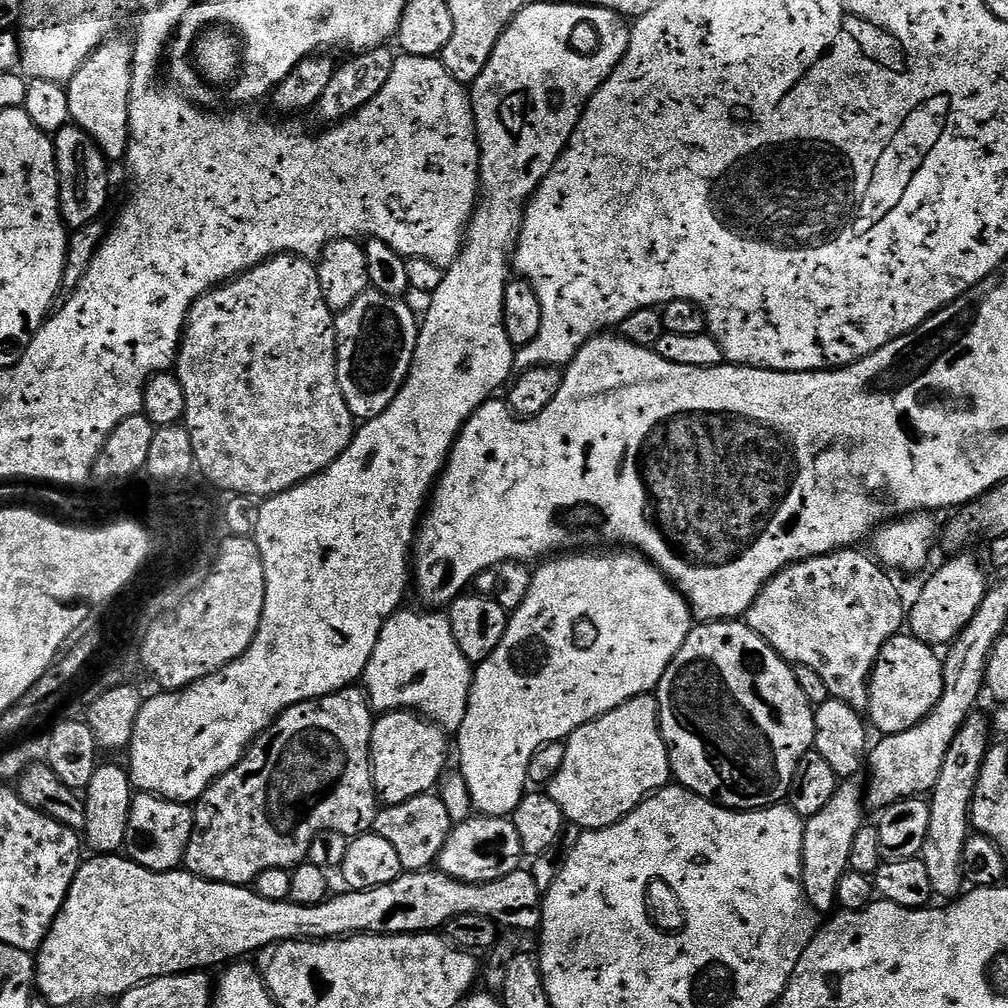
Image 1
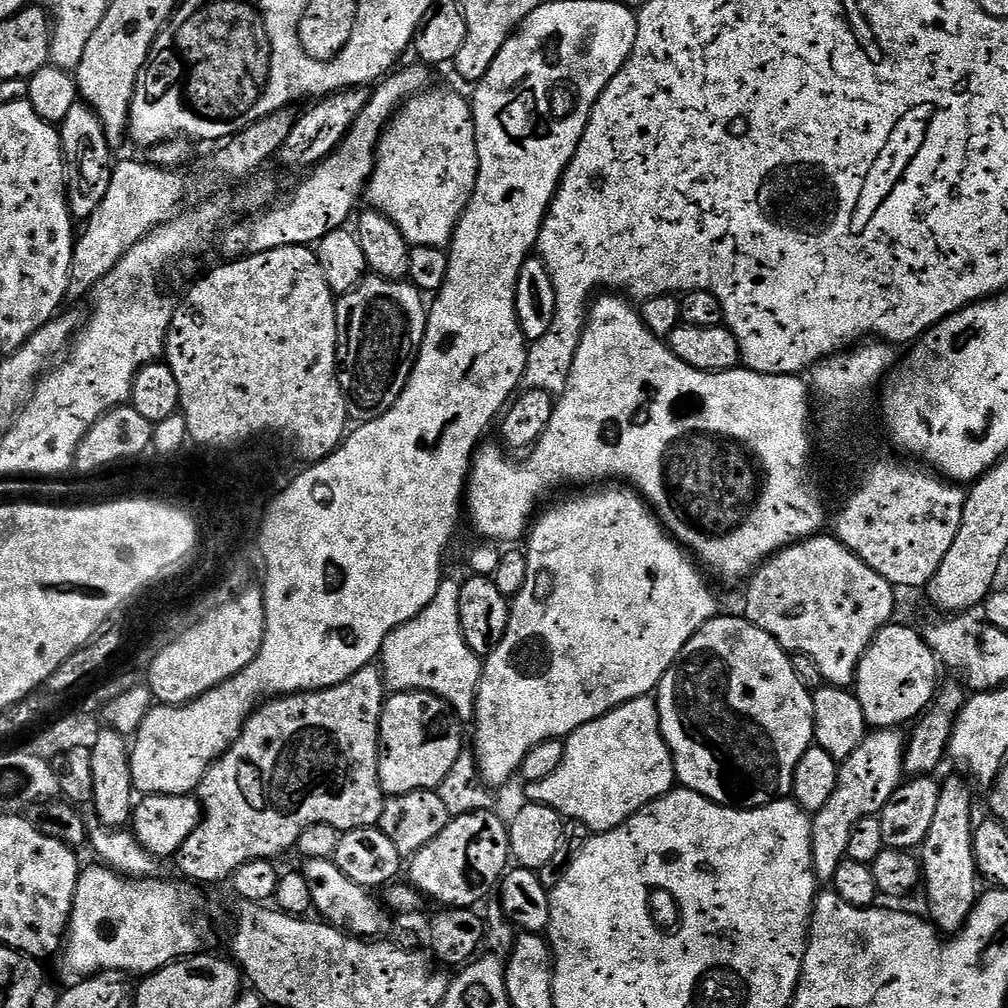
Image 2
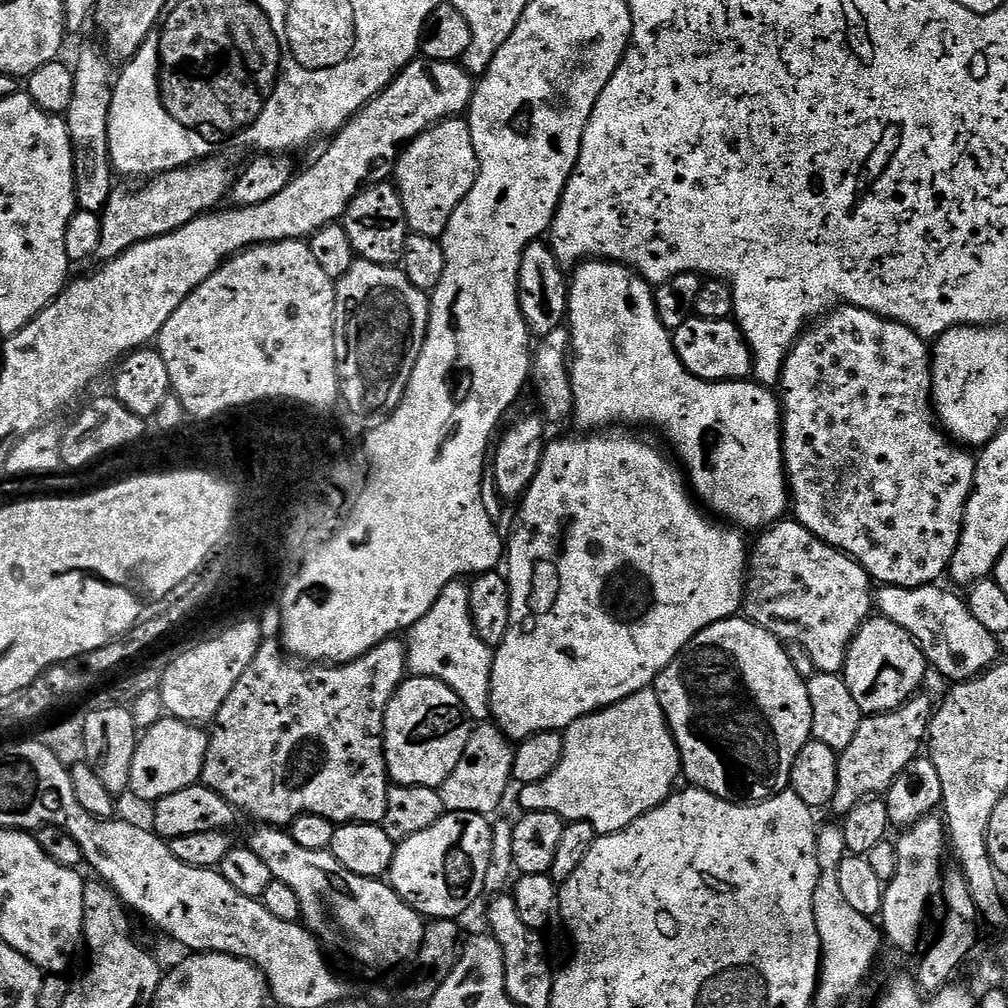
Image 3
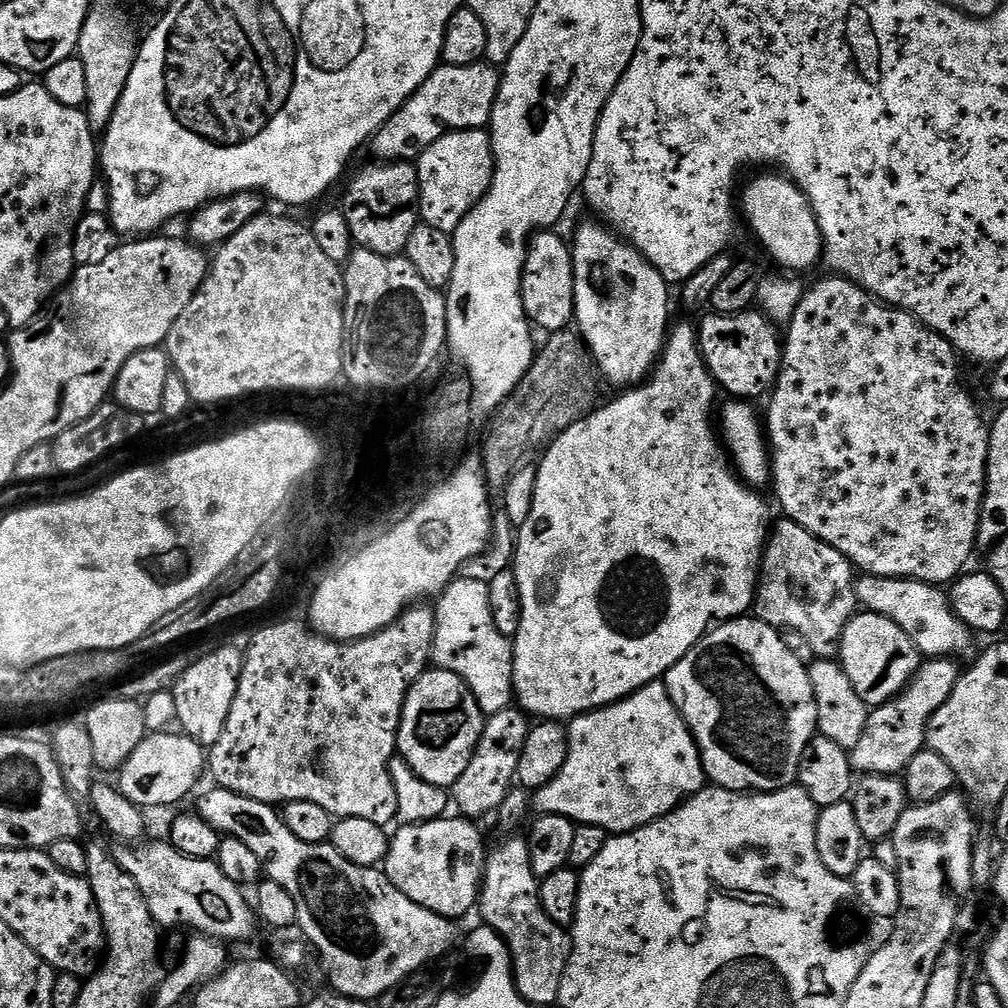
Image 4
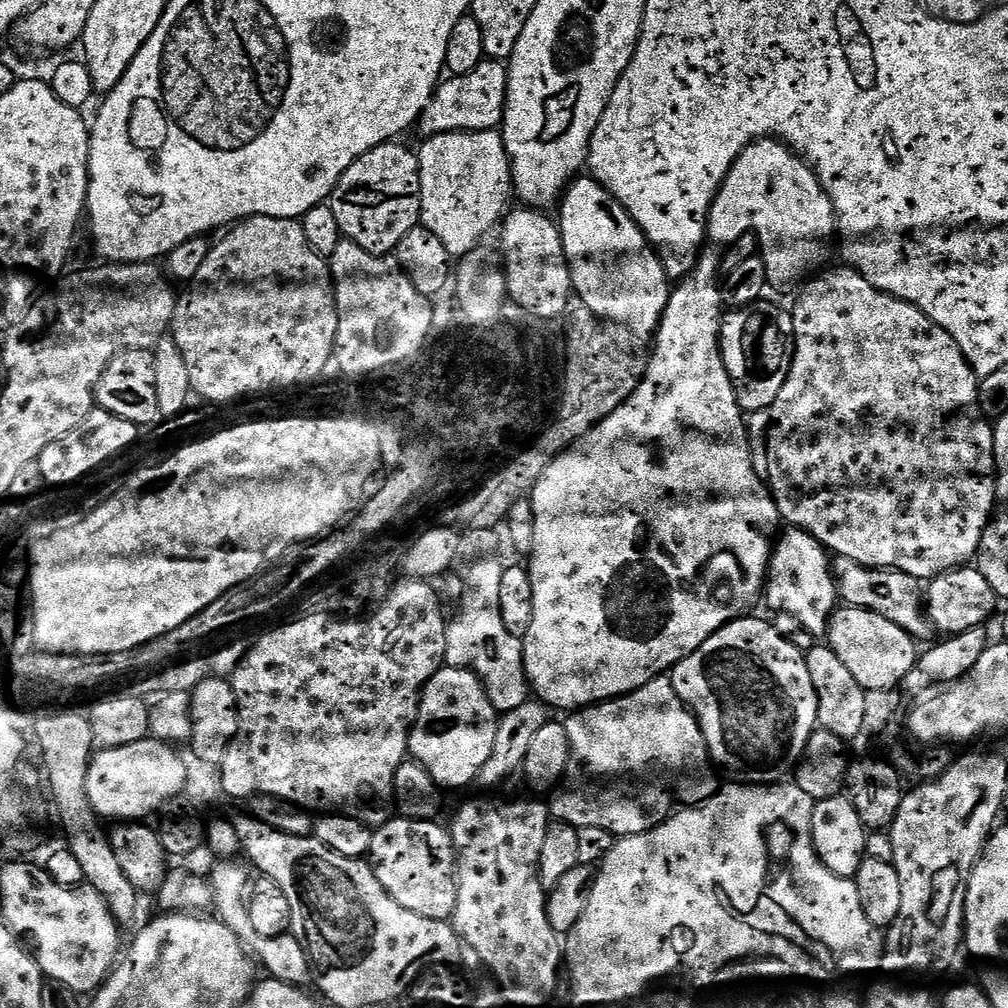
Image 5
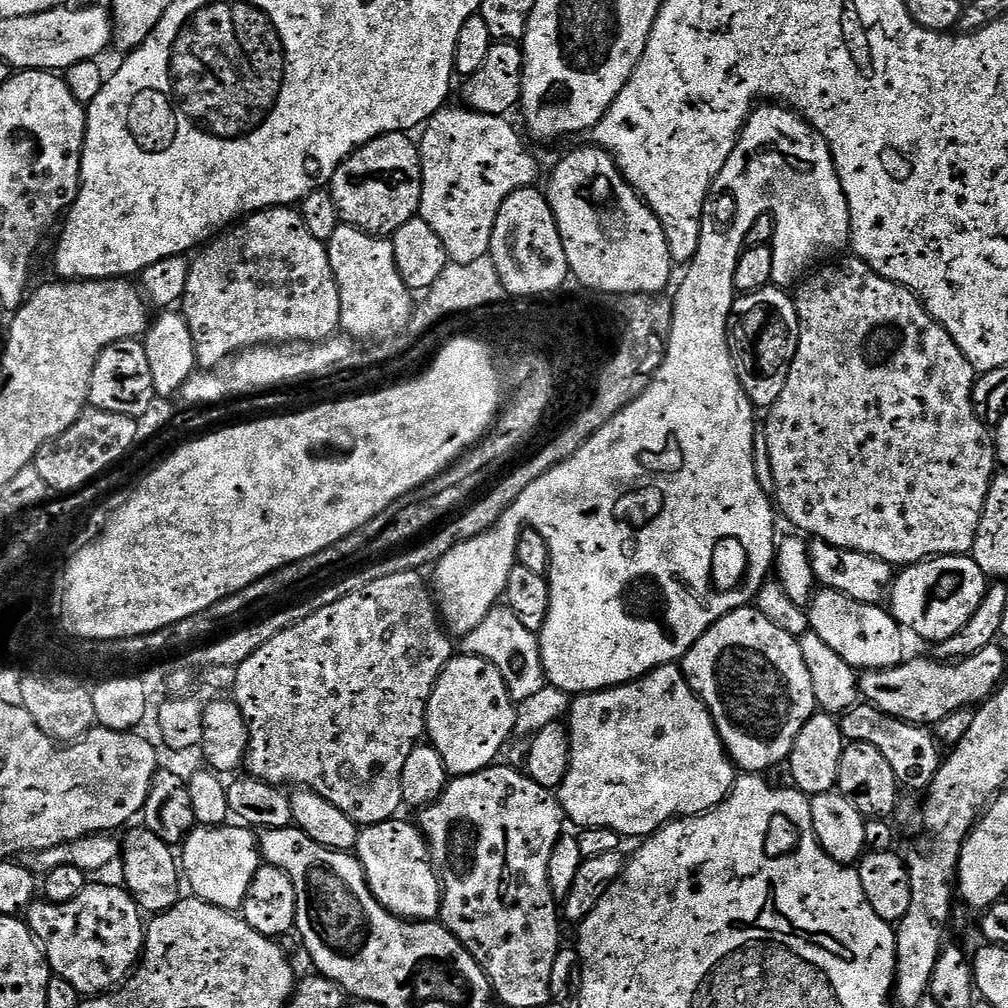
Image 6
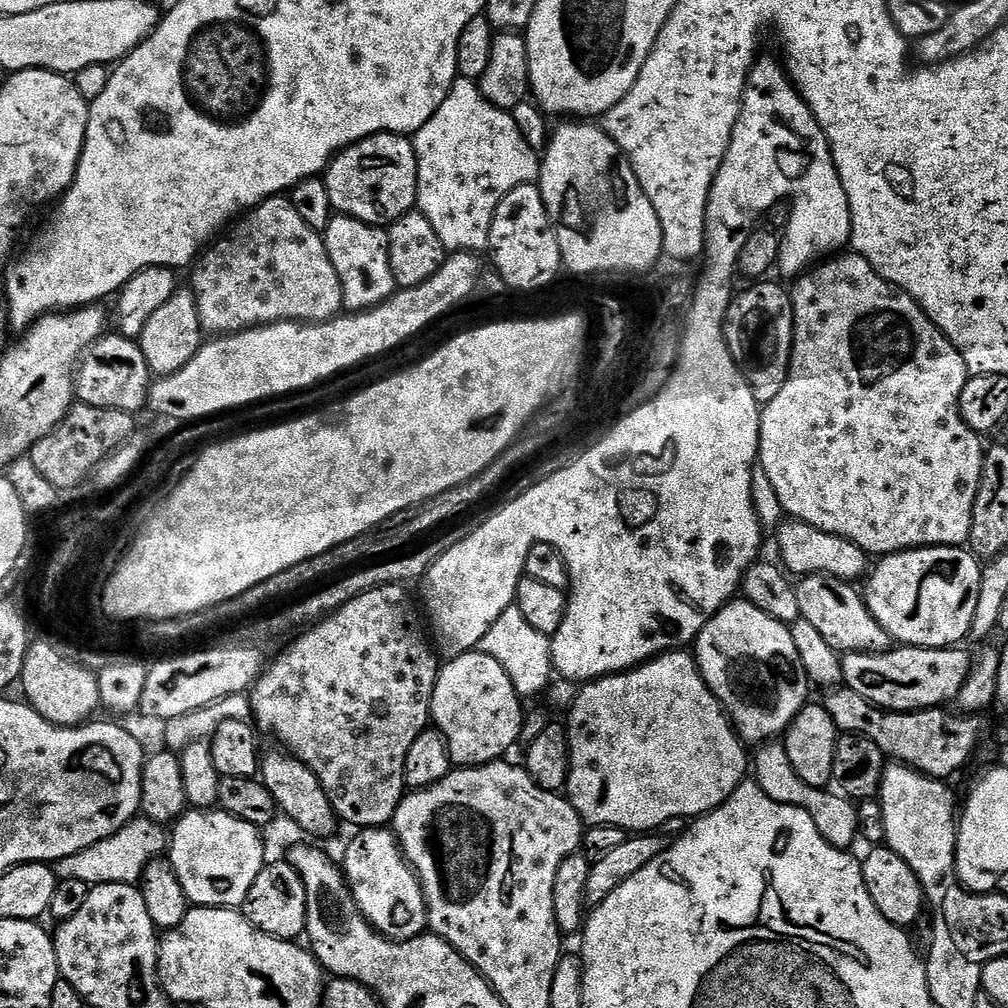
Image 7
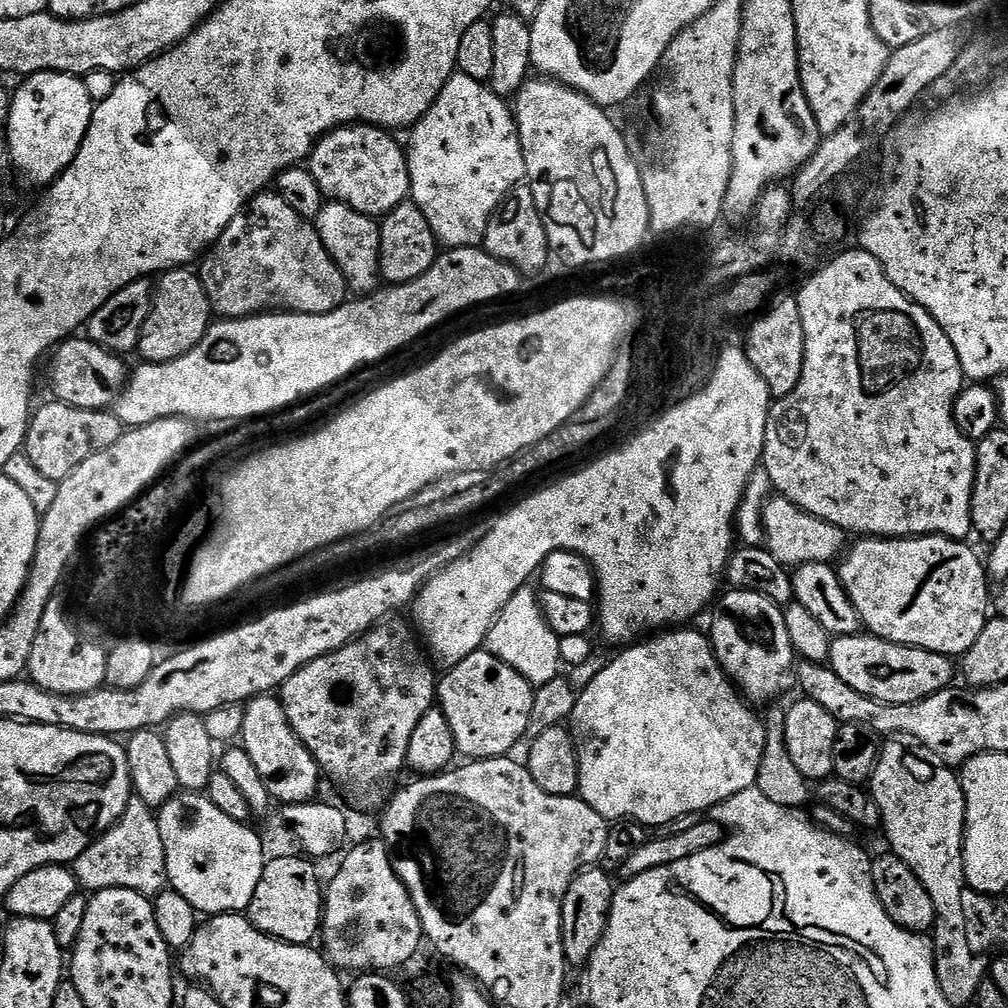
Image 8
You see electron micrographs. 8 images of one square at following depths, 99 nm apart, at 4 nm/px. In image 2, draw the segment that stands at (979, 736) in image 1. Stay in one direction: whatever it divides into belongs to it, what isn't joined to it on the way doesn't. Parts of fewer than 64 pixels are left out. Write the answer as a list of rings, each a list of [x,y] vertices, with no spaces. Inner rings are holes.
[[[956,776],[945,779],[938,794],[938,810],[930,821],[930,834],[926,834],[918,852],[923,867],[922,892],[928,895],[927,915],[944,934],[955,934],[963,928],[982,892],[982,877],[974,862],[973,831],[971,790]]]

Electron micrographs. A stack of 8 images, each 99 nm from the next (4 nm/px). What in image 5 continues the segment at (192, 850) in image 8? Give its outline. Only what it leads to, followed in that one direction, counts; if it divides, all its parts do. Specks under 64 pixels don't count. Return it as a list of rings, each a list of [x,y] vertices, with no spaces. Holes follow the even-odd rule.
[[[236,860],[217,861],[212,876],[210,875],[213,907],[217,917],[224,925],[229,926],[234,934],[237,934],[238,940],[243,942],[244,948],[261,964],[263,969],[265,967],[269,971],[267,973],[271,979],[290,982],[300,987],[309,985],[313,981],[314,970],[296,936],[287,932],[267,938],[259,934],[252,925],[246,901],[250,876],[246,874],[247,867],[243,863],[241,863],[242,865],[238,863],[240,862]]]

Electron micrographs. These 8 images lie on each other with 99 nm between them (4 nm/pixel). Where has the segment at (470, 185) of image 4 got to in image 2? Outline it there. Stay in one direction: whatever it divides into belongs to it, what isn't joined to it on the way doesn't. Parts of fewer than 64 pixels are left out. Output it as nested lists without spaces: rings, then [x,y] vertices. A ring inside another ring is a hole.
[[[425,90],[419,96],[404,101],[396,115],[388,122],[380,146],[376,150],[376,169],[368,179],[366,200],[371,207],[402,230],[412,246],[444,248],[451,245],[452,235],[464,207],[476,185],[476,171],[480,163],[476,153],[476,127],[472,121],[472,106],[456,92]]]

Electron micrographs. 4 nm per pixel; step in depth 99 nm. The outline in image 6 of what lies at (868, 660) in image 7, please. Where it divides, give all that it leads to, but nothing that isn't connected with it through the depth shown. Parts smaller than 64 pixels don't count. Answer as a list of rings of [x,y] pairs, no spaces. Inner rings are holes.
[[[992,643],[978,654],[965,660],[941,662],[905,659],[903,664],[893,668],[873,668],[859,677],[860,695],[867,703],[880,708],[907,724],[934,726],[955,712],[963,712],[969,706],[979,705],[995,692],[1001,680],[1005,679],[1004,652],[999,643]]]

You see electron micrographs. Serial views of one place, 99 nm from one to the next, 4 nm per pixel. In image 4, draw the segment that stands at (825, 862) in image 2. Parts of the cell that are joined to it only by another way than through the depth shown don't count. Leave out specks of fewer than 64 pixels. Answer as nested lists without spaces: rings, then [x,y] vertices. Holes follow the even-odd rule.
[[[928,658],[912,676],[908,687],[885,704],[877,704],[869,711],[866,730],[858,746],[850,749],[852,767],[857,773],[869,776],[894,776],[903,773],[914,754],[925,751],[928,723],[932,715],[950,698],[959,682],[962,668],[952,658]]]

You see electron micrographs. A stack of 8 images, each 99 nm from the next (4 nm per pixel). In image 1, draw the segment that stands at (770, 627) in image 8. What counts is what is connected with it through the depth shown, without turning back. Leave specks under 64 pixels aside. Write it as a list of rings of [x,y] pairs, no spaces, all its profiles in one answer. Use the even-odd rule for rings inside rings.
[[[717,620],[715,622],[700,622],[693,627],[686,638],[682,650],[669,662],[666,674],[662,674],[660,687],[655,689],[656,702],[660,706],[660,732],[664,735],[664,744],[668,747],[668,760],[672,764],[672,776],[681,788],[689,788],[697,792],[713,804],[721,804],[724,808],[731,808],[742,812],[754,812],[757,808],[771,808],[787,801],[790,782],[794,778],[794,770],[798,770],[798,762],[816,743],[814,722],[816,714],[814,706],[802,694],[802,686],[798,686],[793,665],[784,660],[767,642],[747,623],[736,620]]]

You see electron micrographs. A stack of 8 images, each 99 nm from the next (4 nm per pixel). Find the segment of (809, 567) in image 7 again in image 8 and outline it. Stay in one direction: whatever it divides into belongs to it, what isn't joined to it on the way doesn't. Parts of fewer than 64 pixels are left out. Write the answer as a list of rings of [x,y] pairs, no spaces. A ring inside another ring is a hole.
[[[779,494],[765,502],[763,525],[768,552],[789,570],[801,564],[832,564],[846,548],[846,533],[839,523],[823,516],[812,516]]]

